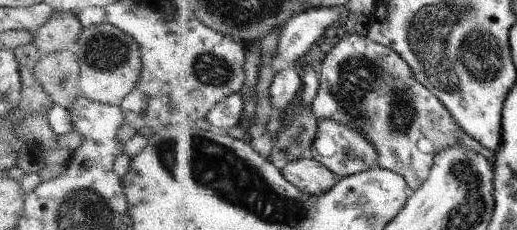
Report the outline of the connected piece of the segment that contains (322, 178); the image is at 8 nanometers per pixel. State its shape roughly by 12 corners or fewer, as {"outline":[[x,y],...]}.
{"outline":[[311,156],[283,173],[309,195],[329,193],[341,178]]}

